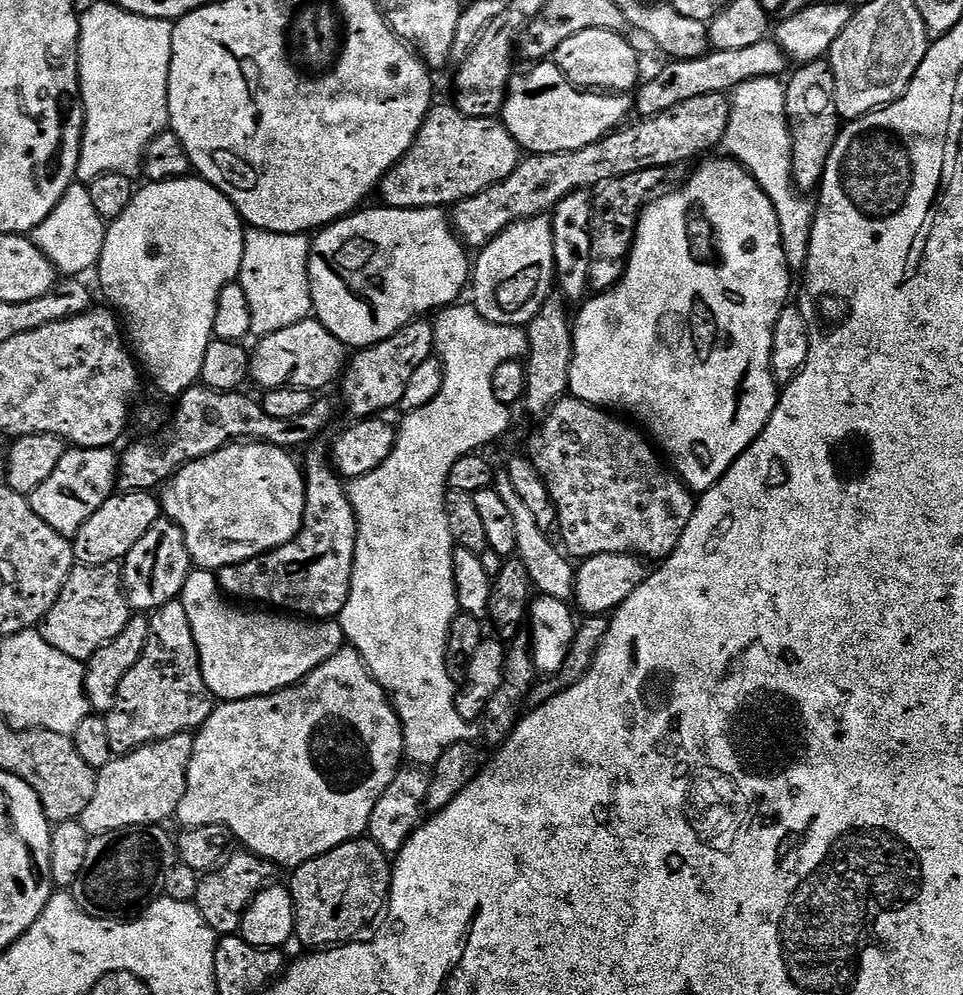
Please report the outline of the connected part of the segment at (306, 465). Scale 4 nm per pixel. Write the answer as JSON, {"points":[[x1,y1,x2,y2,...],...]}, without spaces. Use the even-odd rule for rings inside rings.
{"points":[[309,447,308,457,302,460,304,521,300,526,300,532,293,540,286,542,273,552,267,552,258,558,250,558,241,564,231,564,219,569,220,591,225,597,236,602,247,602,252,606,263,606,265,609,275,610,280,614,291,614,296,618,313,620,331,620,339,617,340,611,346,606,356,553,356,515,352,509,352,503,348,500,345,481,332,467,329,453,325,449,323,452,322,449,316,447]]}

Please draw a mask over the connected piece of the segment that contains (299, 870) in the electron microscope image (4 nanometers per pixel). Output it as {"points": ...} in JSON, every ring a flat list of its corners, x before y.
{"points":[[367,838,351,840,342,846,338,846,334,850,330,850,326,854,322,854,318,858,314,858,310,862,299,864,291,873,291,876,292,884,290,883,290,891,292,893,292,905,296,907,296,931,294,936,297,941,300,939,301,942,305,944,305,949,308,950,323,950,333,946,339,946,349,943,353,938,359,937,356,935,358,935,359,932,362,931,376,915,379,917,381,913,385,911,388,902,388,891,392,889,392,864,390,863,389,853,383,852,383,850,381,850,374,841]]}

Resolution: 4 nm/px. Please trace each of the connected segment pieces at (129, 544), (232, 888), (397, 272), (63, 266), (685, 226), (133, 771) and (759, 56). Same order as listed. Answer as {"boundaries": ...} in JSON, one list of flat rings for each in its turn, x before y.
{"boundaries":[[[120,492,109,496,106,502,102,502,102,506,98,506,98,510,94,510,94,514,90,514,90,518,86,518,86,522,82,522,75,536,71,537,75,563,93,568,103,564,112,566,123,561,124,556,134,550,142,534,146,534,146,530,150,530,150,526,154,526,161,516,161,506,152,492]],[[247,850,233,851,219,866,211,872,200,876,200,885,196,890,195,905,197,910,206,918,206,926,214,930,217,937,231,936,239,933,240,923,248,904,254,897,273,883,278,873,277,865,268,860,262,860]],[[365,207,363,210,357,210,351,216,346,216,343,220,336,220,334,223,329,224,327,228,317,231,308,250,308,285,312,291,312,312,315,319,319,320,321,326,327,332,334,334,334,338,338,338,341,344,352,350,374,346,378,342,390,338,398,329,405,328,413,320,427,317,437,310,443,310,457,303,463,297,460,296,463,292,465,295,466,289,470,284,469,253,460,243,459,236,453,232,444,208,411,208,410,210,402,210,401,208,375,207]],[[73,182,58,206,54,206,48,217,31,232,30,239,57,273,76,278,81,275,79,272,88,272,91,268,93,271,99,265,105,231,106,222,93,210,87,187,83,183]],[[731,158,723,159,705,159,705,164,677,192,665,191,641,212,624,276,607,292,593,295,593,300,585,299,579,305,580,313,577,316,575,313,572,324,572,365,568,370,568,392,577,400,596,408,625,412,620,413,625,417,637,416,642,423,648,424,647,431,652,431,660,439,659,451,666,457,675,475,696,494,709,492,728,473,735,460,760,437,770,414,774,414,778,385,772,376,773,332,778,315,787,307,792,275,785,258,773,203,742,165]],[[183,732,113,758,106,767,99,769,94,794,78,818,80,827,89,837,94,837,123,828,160,826,167,816,175,817,186,786,192,741,193,737]],[[770,38,754,42,754,46,746,46,743,50,709,50,694,60,672,60,657,76,649,80,647,77,635,93,634,108,637,113,641,112,641,117,657,116,680,102,702,98,702,94,728,94,744,82,783,77,787,68,790,68,789,61]]]}

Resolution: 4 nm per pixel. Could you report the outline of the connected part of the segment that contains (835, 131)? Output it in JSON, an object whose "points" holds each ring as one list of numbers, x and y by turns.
{"points":[[827,59,816,60,813,63,797,67,795,71,796,74,785,85,788,129,792,135,792,182,801,193,815,193,824,180,826,162,834,150,836,139,840,136,842,121,836,109,836,101,832,97,834,78,831,63]]}

